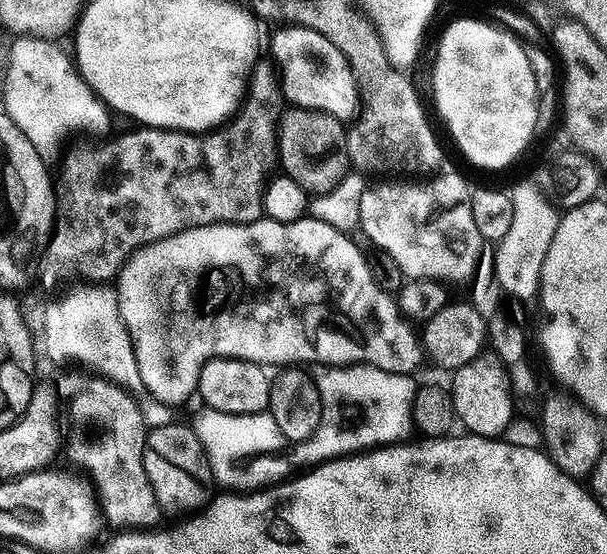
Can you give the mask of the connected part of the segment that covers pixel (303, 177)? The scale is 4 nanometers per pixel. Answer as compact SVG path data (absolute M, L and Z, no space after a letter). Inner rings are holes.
M291 107L291 112L281 115L278 130L278 155L280 168L292 177L307 194L322 196L342 181L351 171L350 154L346 149L346 133L343 121L326 112L311 108Z

